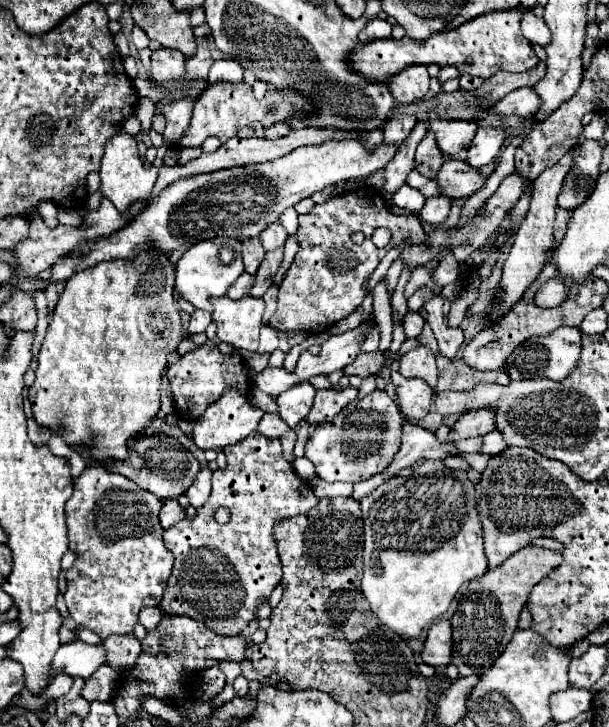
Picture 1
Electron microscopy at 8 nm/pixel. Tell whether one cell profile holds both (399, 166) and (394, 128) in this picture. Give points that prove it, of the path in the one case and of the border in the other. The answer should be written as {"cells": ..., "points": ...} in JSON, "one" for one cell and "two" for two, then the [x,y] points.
{"cells":"two","points":[[397,146],[400,146],[408,138],[408,135],[410,134],[410,131],[412,131],[413,126],[417,123],[417,120]]}

